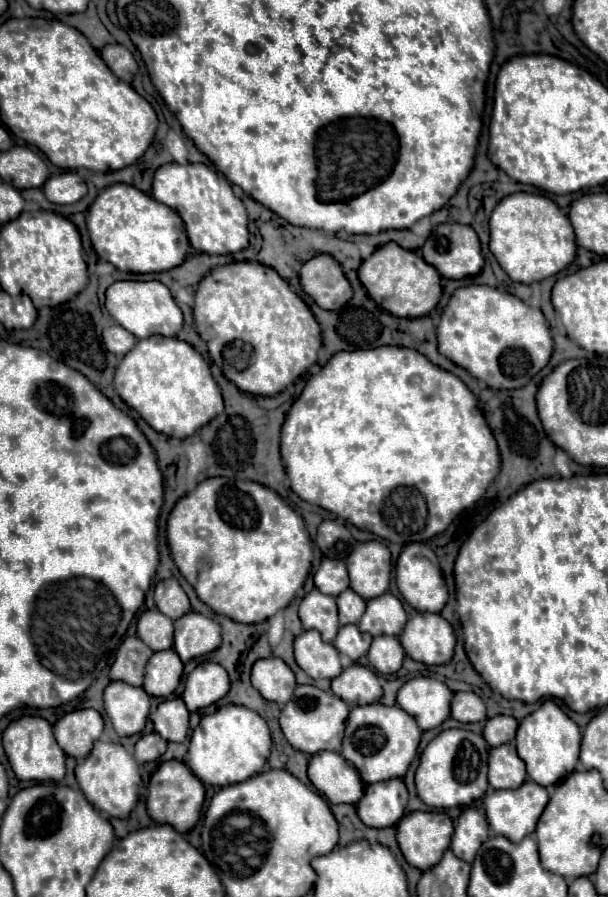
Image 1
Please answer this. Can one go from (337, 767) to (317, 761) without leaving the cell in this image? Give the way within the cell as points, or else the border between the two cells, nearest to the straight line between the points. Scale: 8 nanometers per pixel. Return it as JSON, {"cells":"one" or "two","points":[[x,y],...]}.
{"cells":"one","points":[[323,769]]}

